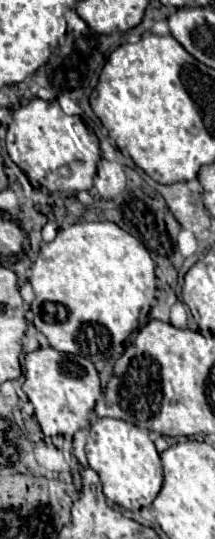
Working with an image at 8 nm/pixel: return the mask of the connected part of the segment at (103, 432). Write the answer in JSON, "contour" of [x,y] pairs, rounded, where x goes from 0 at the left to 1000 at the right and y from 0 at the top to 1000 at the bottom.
{"contour":[[[456,776],[409,798],[409,865],[465,883],[484,920],[586,946],[651,946],[707,935],[753,905],[753,857],[688,798],[540,776]]]}

